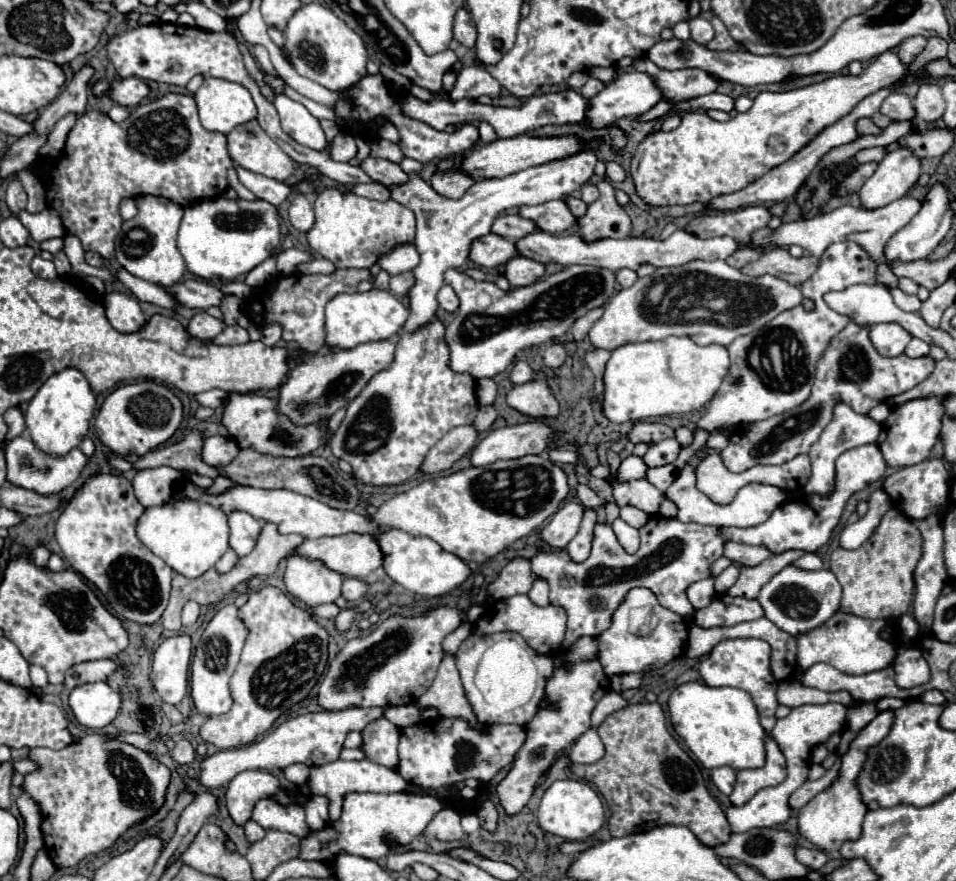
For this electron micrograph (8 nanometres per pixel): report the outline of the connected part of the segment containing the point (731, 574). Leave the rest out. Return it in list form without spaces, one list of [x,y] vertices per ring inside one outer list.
[[[730,565],[728,569],[724,569],[718,577],[716,577],[716,593],[726,593],[730,589],[730,585],[734,585],[734,581],[738,579],[740,575],[740,567],[736,565]]]

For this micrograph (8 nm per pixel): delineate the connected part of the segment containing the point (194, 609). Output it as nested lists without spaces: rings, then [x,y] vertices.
[[[186,601],[184,609],[182,609],[182,625],[196,623],[198,615],[200,615],[200,605],[196,601]]]

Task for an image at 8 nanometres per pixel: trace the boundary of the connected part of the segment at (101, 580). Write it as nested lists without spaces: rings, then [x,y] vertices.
[[[96,473],[88,477],[72,495],[68,505],[64,507],[62,515],[56,521],[56,541],[62,549],[62,555],[68,559],[68,563],[74,567],[74,571],[82,573],[86,579],[96,583],[96,587],[106,595],[116,615],[136,621],[136,623],[156,623],[162,615],[162,611],[168,605],[170,595],[170,579],[172,569],[156,557],[146,545],[140,543],[136,537],[136,525],[142,517],[144,507],[134,497],[132,483],[124,475],[112,475],[112,473]]]

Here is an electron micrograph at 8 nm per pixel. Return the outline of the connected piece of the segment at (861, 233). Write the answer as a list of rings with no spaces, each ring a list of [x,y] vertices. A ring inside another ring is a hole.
[[[902,197],[896,199],[892,203],[888,203],[886,207],[878,207],[878,209],[864,209],[864,207],[852,207],[852,205],[842,205],[830,213],[822,213],[816,217],[802,217],[798,221],[790,221],[790,223],[782,223],[776,229],[764,227],[758,229],[750,235],[750,247],[790,247],[790,245],[800,245],[802,249],[806,249],[810,255],[820,257],[828,245],[838,243],[838,241],[854,241],[858,245],[862,245],[868,255],[876,261],[878,265],[877,279],[881,283],[886,283],[892,287],[892,291],[898,291],[896,287],[896,275],[884,265],[884,247],[888,243],[888,239],[900,231],[920,209],[920,201],[912,199],[912,197]]]

